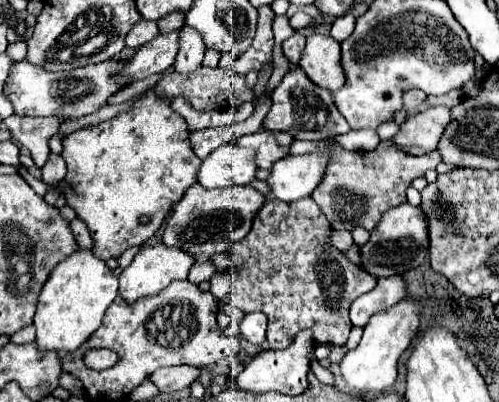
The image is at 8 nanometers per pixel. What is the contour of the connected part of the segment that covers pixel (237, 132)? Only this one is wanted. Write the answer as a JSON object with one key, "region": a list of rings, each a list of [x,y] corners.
{"region":[[[264,91],[256,103],[253,114],[244,122],[223,127],[210,127],[210,129],[202,129],[202,131],[192,133],[190,135],[192,151],[200,159],[206,159],[214,149],[218,149],[218,147],[222,147],[222,145],[226,145],[226,143],[230,143],[242,135],[259,131],[271,106],[272,100]]]}

